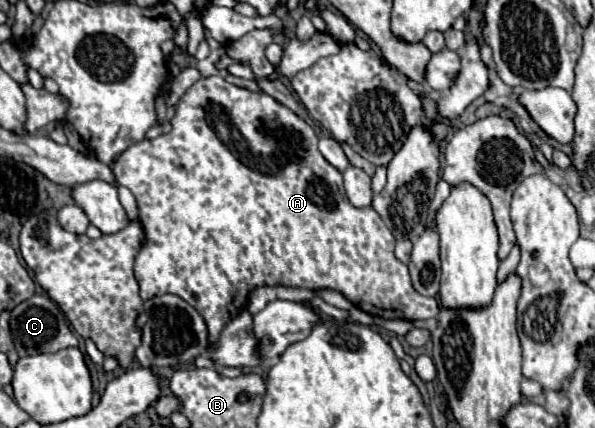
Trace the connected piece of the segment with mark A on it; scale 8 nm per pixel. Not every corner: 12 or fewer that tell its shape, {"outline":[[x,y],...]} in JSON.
{"outline":[[198,79],[112,165],[144,301],[438,315],[316,131]]}

